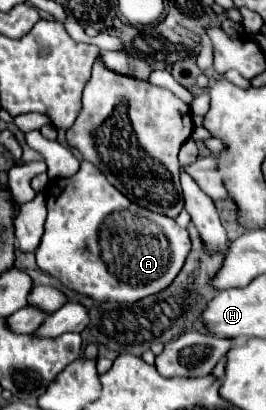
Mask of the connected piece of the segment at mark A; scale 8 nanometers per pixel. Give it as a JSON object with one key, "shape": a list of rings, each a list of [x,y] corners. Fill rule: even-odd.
{"shape":[[[88,160],[80,162],[80,170],[74,176],[50,180],[44,194],[48,220],[46,232],[36,250],[36,262],[44,272],[56,276],[66,288],[72,288],[98,302],[136,302],[144,296],[164,290],[184,266],[186,254],[190,252],[190,238],[186,228],[180,228],[168,216],[154,214],[130,202]]]}

